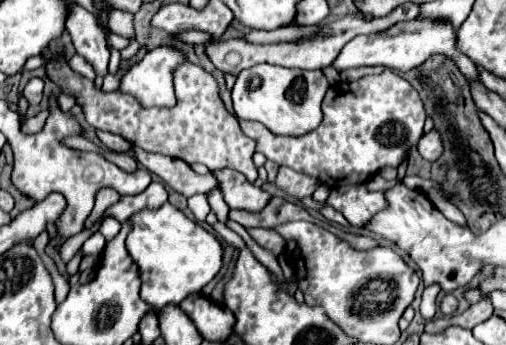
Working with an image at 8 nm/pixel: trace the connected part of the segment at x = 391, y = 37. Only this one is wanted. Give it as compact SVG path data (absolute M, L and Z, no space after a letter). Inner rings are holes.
M409 20L409 22L395 24L393 28L389 28L385 32L379 32L379 34L355 36L353 40L349 40L349 44L345 44L345 48L341 50L337 60L333 60L331 66L339 72L349 70L349 68L361 68L361 66L385 66L385 68L391 68L391 70L407 72L407 70L417 68L419 64L423 64L433 54L445 54L445 56L453 58L457 62L457 66L461 68L461 72L469 80L479 80L477 66L467 56L463 56L455 50L453 28L445 22L431 22L431 20Z

